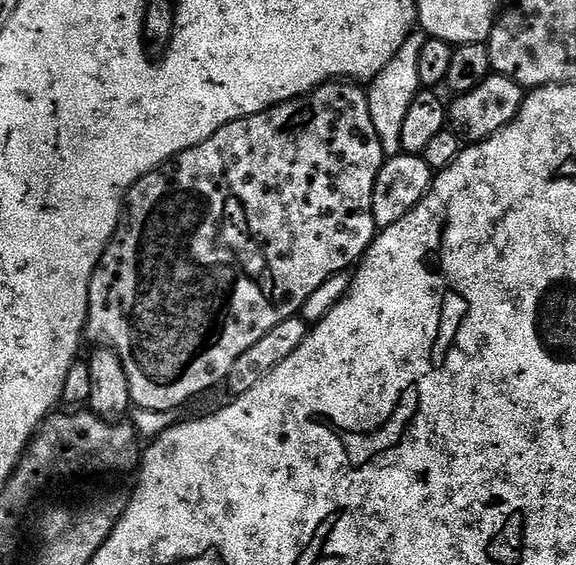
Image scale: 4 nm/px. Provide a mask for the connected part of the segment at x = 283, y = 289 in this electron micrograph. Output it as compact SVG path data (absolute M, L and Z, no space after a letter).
M339 80L319 85L309 93L295 97L293 101L275 105L258 115L238 119L210 135L210 139L198 143L198 147L182 151L171 161L165 161L163 165L139 177L124 194L118 227L104 246L98 267L92 272L86 326L87 340L96 341L92 343L116 353L126 373L132 405L149 409L152 413L168 413L202 396L219 381L220 384L225 382L238 355L254 347L254 343L258 343L266 331L274 331L278 323L297 316L306 299L310 299L310 295L318 291L326 279L351 270L363 258L378 232L372 214L372 192L378 171L384 166L385 160L386 154L378 139L378 131L374 131L374 123L370 119L367 92L359 84Z

